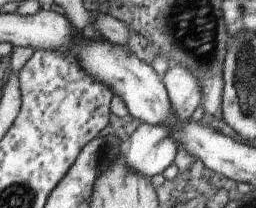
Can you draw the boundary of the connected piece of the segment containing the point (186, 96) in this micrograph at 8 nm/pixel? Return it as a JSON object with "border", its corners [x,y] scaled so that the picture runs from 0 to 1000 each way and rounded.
{"border":[[[707,308],[664,317],[629,389],[684,543],[707,577],[730,577],[785,505],[793,447],[777,389]]]}

